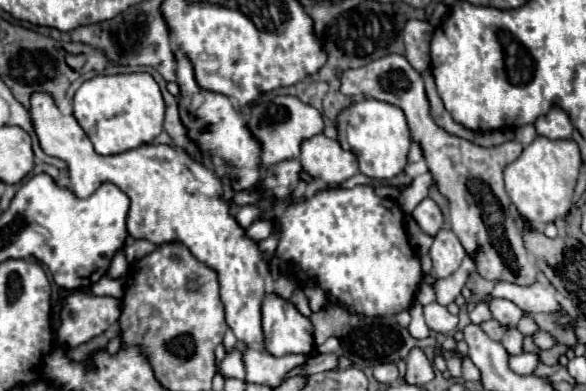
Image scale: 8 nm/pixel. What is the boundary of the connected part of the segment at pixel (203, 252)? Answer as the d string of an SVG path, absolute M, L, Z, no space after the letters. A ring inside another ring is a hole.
M38 91L30 95L30 119L34 125L34 131L38 135L40 147L46 155L58 157L66 161L70 169L70 189L86 199L94 193L94 187L100 187L102 183L114 183L120 191L124 191L130 197L130 211L128 211L128 233L134 239L148 239L156 245L170 243L174 239L182 241L196 259L204 261L206 265L214 267L218 271L218 281L222 283L222 303L226 307L226 323L234 331L240 343L244 343L250 349L262 351L264 349L264 335L260 325L260 305L266 295L264 291L264 275L268 271L268 263L254 239L246 235L246 229L238 225L238 221L230 215L230 205L224 201L222 183L216 177L216 173L202 163L198 163L192 155L188 155L184 149L172 147L172 145L140 145L136 149L118 153L118 155L100 155L94 151L92 141L80 127L74 115L62 115L62 111L56 107L54 99L46 91Z

